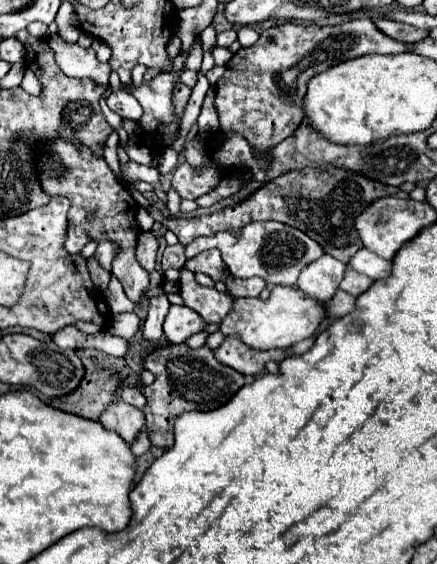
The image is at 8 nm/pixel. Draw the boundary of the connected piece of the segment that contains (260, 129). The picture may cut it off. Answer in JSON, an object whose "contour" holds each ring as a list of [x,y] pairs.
{"contour":[[[353,19],[353,21],[345,21],[341,25],[329,25],[329,27],[319,27],[315,23],[301,25],[301,23],[293,23],[293,21],[275,25],[267,31],[263,31],[255,45],[241,47],[233,55],[233,59],[227,63],[225,75],[217,81],[215,109],[219,113],[221,129],[241,133],[249,141],[251,149],[255,149],[255,153],[267,157],[269,151],[277,143],[287,139],[303,121],[303,99],[307,93],[309,79],[313,79],[315,75],[327,71],[329,67],[333,67],[337,63],[343,63],[343,61],[349,61],[349,59],[355,59],[361,55],[403,53],[403,51],[409,51],[409,47],[411,47],[411,43],[401,43],[401,41],[395,41],[395,39],[387,37],[385,33],[381,33],[371,19]]]}

